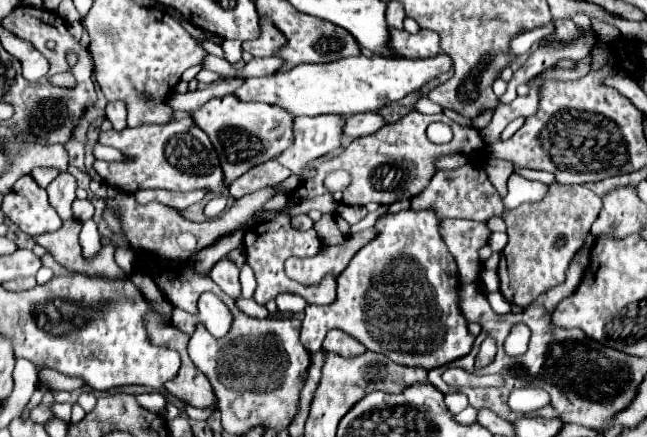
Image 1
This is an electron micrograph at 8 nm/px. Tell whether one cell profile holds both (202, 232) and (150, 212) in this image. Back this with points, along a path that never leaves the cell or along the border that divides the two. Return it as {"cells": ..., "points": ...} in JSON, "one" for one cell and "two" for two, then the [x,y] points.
{"cells":"one","points":[[194,230]]}

